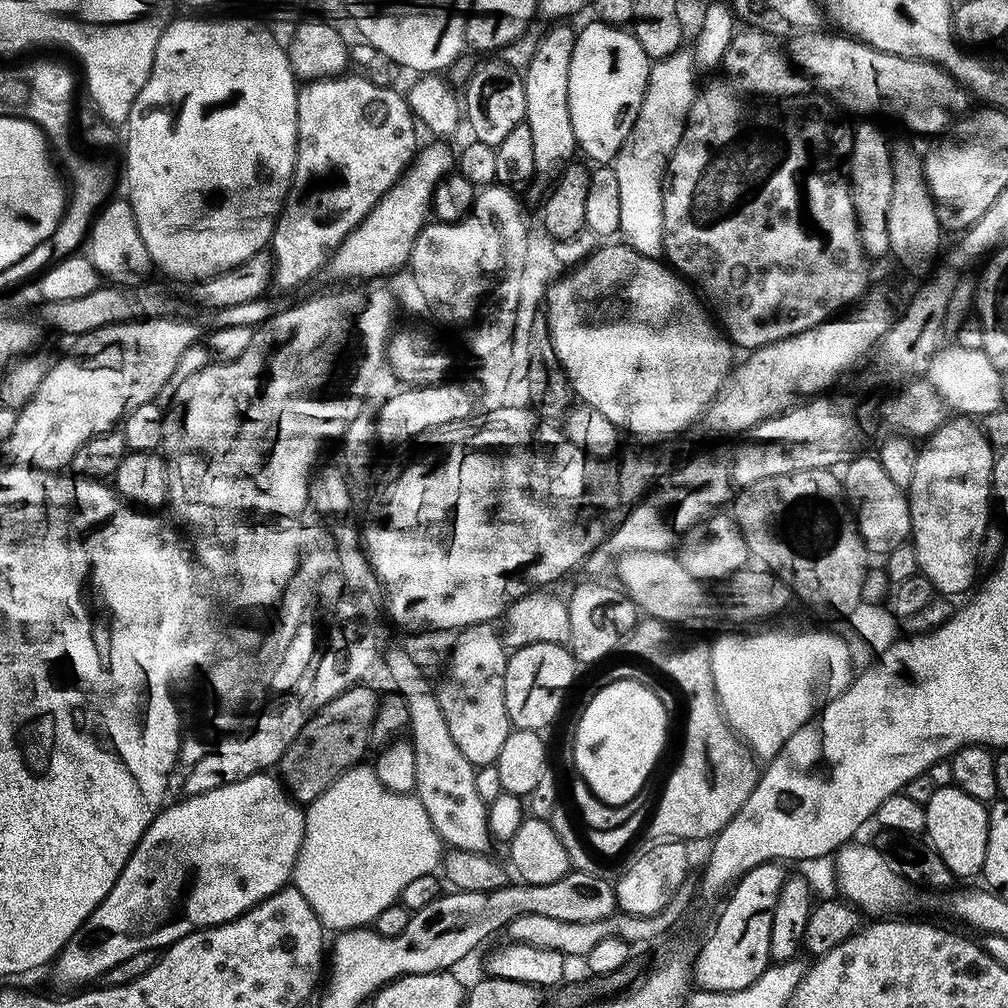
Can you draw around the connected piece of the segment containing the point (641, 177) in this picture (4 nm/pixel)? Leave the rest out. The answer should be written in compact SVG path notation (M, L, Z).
M688 50L670 54L665 60L657 60L651 65L638 118L614 161L619 185L622 240L643 256L656 258L664 250L664 171L668 169L668 159L672 157L672 152L682 138L688 112L696 98L696 76L698 77L698 69L692 62L691 51Z

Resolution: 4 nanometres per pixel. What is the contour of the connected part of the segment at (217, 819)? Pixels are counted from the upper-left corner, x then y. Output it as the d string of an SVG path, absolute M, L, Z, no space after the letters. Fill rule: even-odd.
M259 772L250 778L242 778L242 782L237 784L180 798L177 804L169 803L161 808L142 834L110 894L106 894L88 921L69 938L68 944L56 957L54 969L57 982L65 984L68 990L91 985L114 966L126 962L126 958L163 950L200 928L230 922L285 887L293 879L296 859L304 841L305 809L273 776L268 772Z

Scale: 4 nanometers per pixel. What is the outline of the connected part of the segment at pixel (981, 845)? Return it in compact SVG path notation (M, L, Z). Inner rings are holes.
M959 787L945 788L927 808L927 839L932 843L946 866L948 876L956 882L972 882L984 871L988 849L988 808L979 804Z

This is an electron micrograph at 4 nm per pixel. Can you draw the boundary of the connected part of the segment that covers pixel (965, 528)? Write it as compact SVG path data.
M949 419L923 441L924 448L922 444L916 453L914 478L906 490L912 523L910 542L918 554L919 575L930 578L937 593L949 598L973 587L979 543L990 523L988 503L994 500L992 444L975 419L956 419L960 420Z

